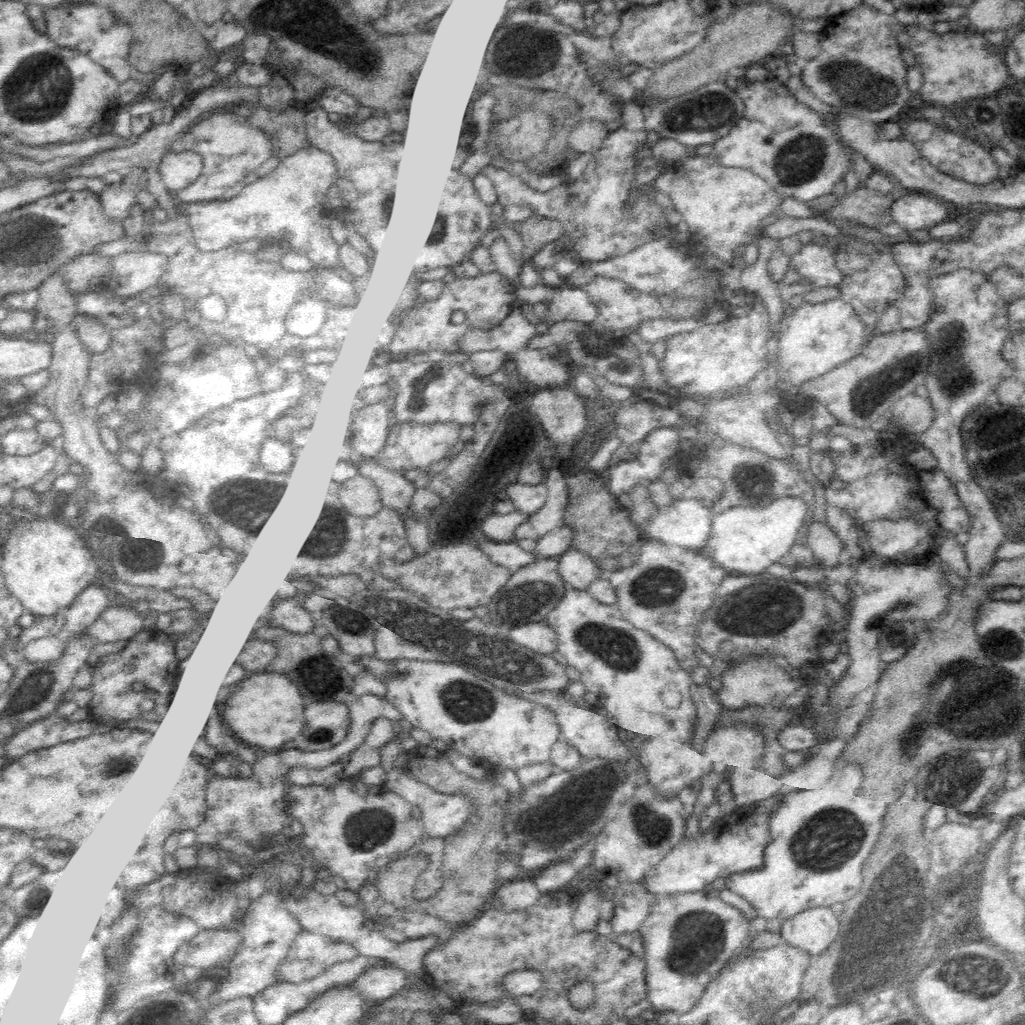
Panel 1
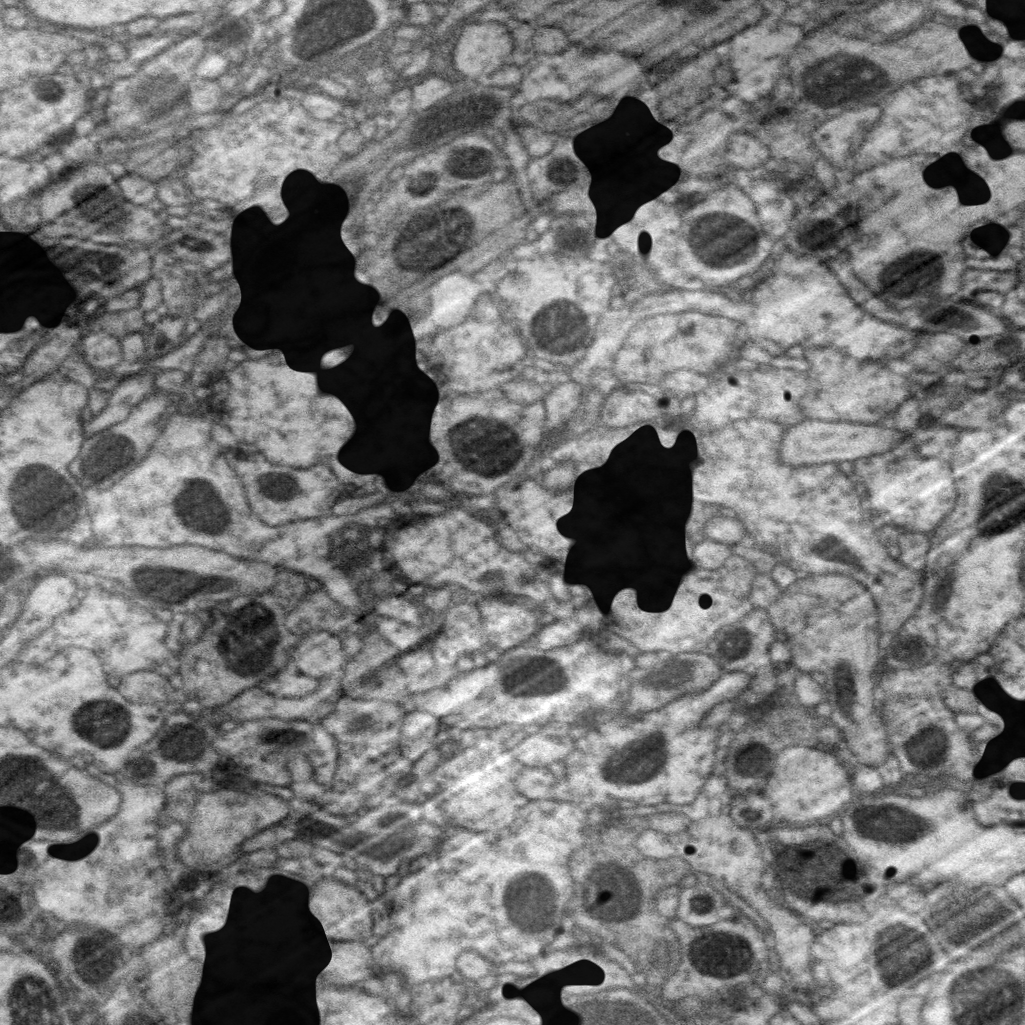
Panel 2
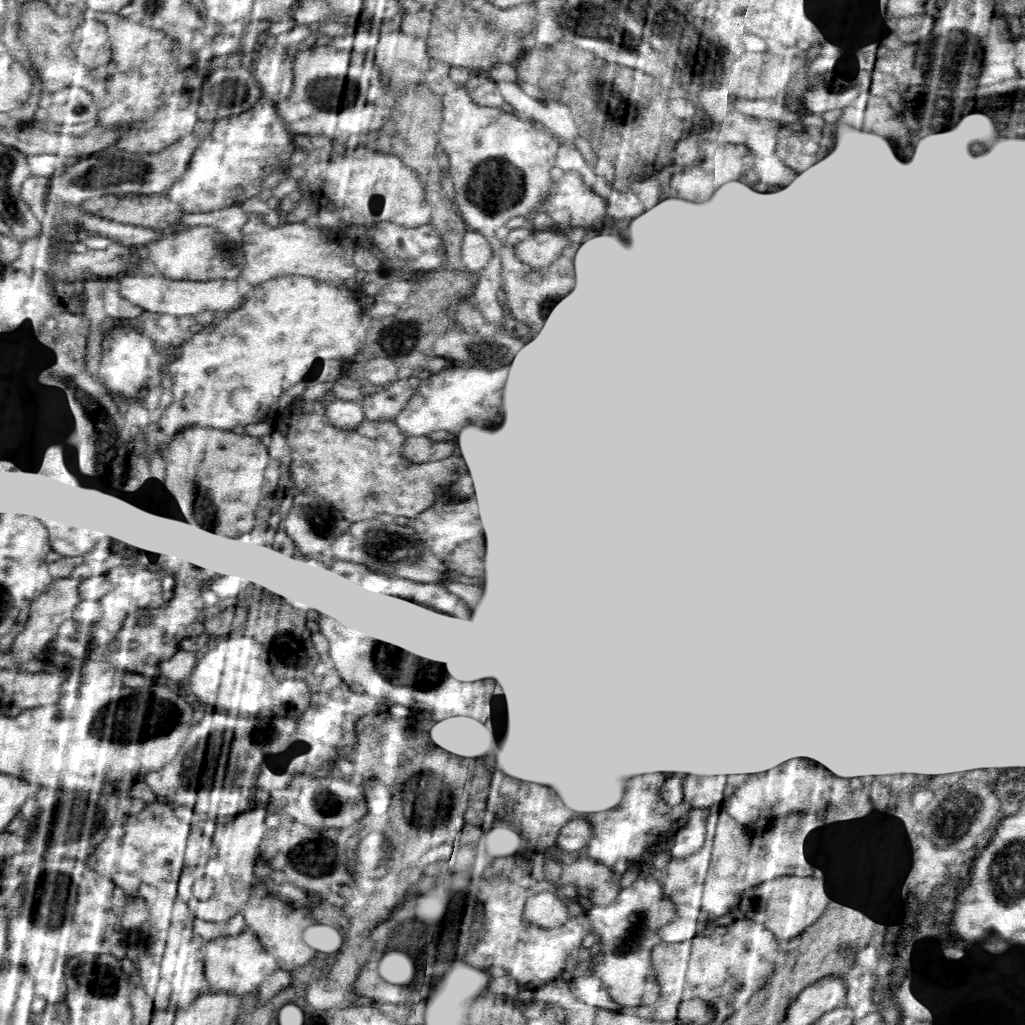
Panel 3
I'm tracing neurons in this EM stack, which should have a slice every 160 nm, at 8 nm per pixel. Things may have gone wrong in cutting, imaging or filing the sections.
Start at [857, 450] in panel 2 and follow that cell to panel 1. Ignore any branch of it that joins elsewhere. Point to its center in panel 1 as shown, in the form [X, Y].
[8, 358]

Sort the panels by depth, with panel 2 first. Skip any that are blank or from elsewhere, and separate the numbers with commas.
2, 3, 1

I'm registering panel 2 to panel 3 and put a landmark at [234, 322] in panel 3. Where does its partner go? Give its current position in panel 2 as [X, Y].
[815, 466]

